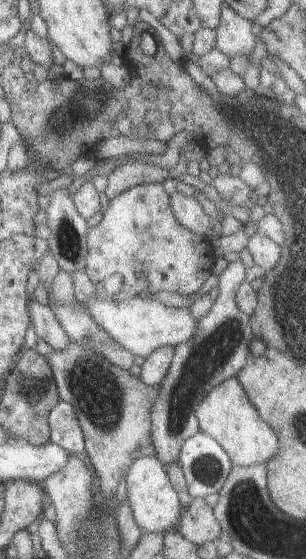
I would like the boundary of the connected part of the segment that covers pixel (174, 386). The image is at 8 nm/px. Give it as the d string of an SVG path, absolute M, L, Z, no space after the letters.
M240 260L230 262L218 275L218 294L212 302L210 309L202 316L196 324L196 332L189 340L179 343L173 347L173 354L164 378L157 388L156 399L153 401L149 411L151 444L155 451L155 458L160 464L168 465L177 460L180 444L186 437L190 437L199 430L197 419L194 415L194 408L201 400L201 397L209 389L217 386L230 376L235 376L246 361L249 355L247 350L248 342L252 336L249 328L249 317L237 310L234 298L236 290L243 282L245 269Z

